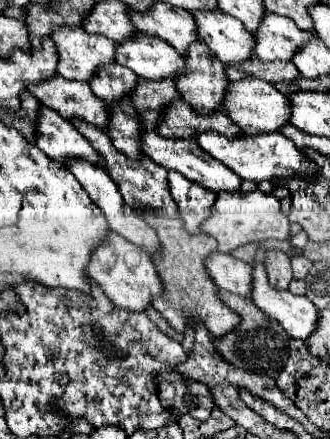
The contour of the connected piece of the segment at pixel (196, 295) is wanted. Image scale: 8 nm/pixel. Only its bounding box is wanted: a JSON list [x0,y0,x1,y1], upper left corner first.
[145,214,241,338]

